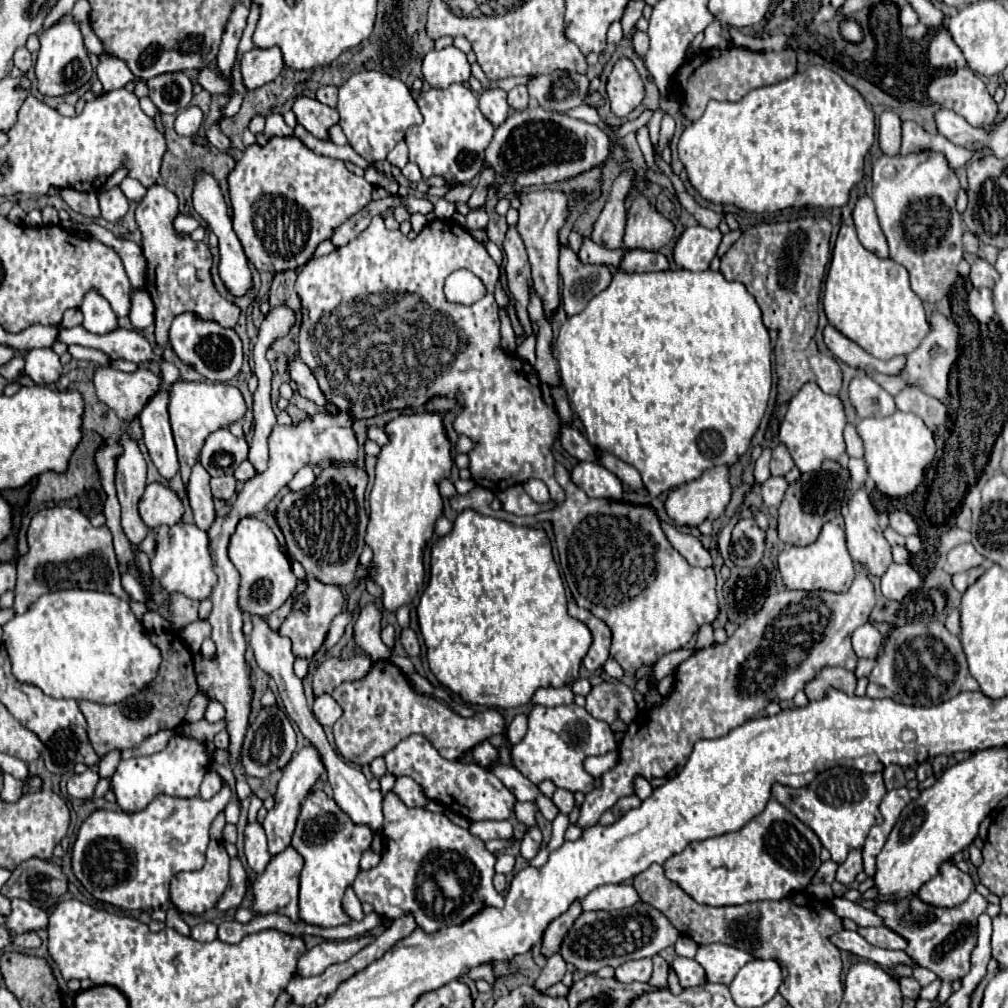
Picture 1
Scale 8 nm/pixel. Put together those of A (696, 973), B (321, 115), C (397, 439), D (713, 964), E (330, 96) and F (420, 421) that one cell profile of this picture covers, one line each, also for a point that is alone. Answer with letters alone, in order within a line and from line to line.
A
B
C F
D
E

